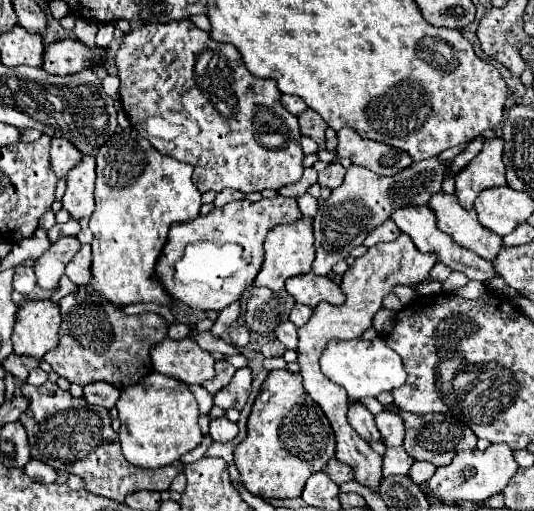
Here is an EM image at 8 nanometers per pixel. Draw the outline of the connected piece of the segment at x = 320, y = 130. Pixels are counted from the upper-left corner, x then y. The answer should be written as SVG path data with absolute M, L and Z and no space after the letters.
M306 109L304 113L298 115L298 123L300 123L300 131L304 135L310 135L318 145L324 145L326 141L326 129L328 129L328 123L312 109Z

